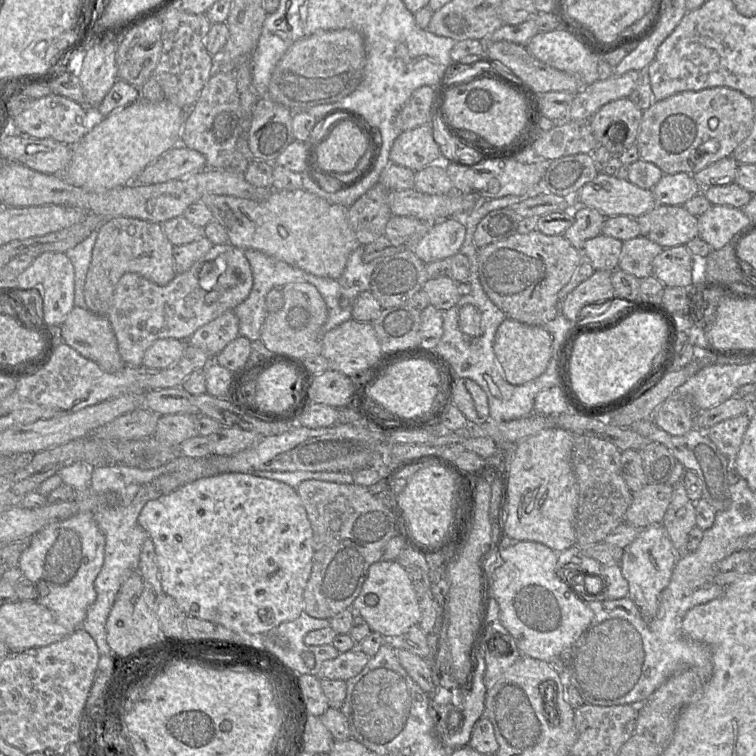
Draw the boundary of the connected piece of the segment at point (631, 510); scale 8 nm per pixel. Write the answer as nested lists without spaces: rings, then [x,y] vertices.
[[[666,483],[647,484],[633,493],[632,503],[625,514],[625,523],[638,529],[662,524],[672,495],[673,486]]]

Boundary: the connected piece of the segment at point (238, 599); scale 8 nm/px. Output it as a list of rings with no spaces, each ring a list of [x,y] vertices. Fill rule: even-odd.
[[[220,473],[187,483],[169,494],[147,502],[139,514],[138,523],[153,541],[163,593],[172,597],[187,616],[223,625],[237,633],[264,636],[282,622],[297,619],[304,611],[304,590],[312,570],[313,531],[297,489],[283,482],[252,474]]]

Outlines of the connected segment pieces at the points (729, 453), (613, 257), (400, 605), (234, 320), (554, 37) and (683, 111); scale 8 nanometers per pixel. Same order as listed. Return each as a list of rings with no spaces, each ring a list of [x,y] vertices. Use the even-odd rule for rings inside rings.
[[[745,413],[717,423],[705,433],[720,452],[732,462],[740,450],[749,423],[750,413]]]
[[[601,233],[585,242],[583,260],[587,260],[595,271],[614,271],[618,269],[622,244],[622,241]]]
[[[380,560],[369,567],[367,577],[362,584],[361,590],[351,607],[369,625],[371,631],[379,632],[386,640],[398,639],[406,633],[410,627],[418,625],[421,612],[413,582],[406,569],[398,561]]]
[[[228,310],[197,329],[186,342],[191,346],[204,350],[214,358],[238,336],[238,318],[233,310]]]
[[[560,28],[551,32],[539,32],[525,47],[541,62],[560,71],[577,76],[584,85],[596,82],[604,74],[611,74],[611,69],[613,69],[605,62],[604,57],[597,57],[590,53],[573,36]]]
[[[714,87],[714,88],[706,88],[700,91],[680,92],[661,101],[653,101],[651,106],[643,111],[643,116],[640,122],[638,135],[636,139],[636,147],[639,152],[639,159],[645,162],[653,163],[663,172],[663,174],[688,173],[693,175],[696,172],[709,166],[710,164],[713,164],[723,158],[731,156],[736,147],[748,137],[748,135],[752,130],[753,123],[754,123],[753,100],[748,98],[738,90],[728,87]]]

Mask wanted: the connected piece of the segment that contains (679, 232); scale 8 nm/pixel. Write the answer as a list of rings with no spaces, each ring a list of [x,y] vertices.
[[[656,205],[635,218],[643,236],[663,249],[688,242],[699,236],[698,219],[683,206]]]

